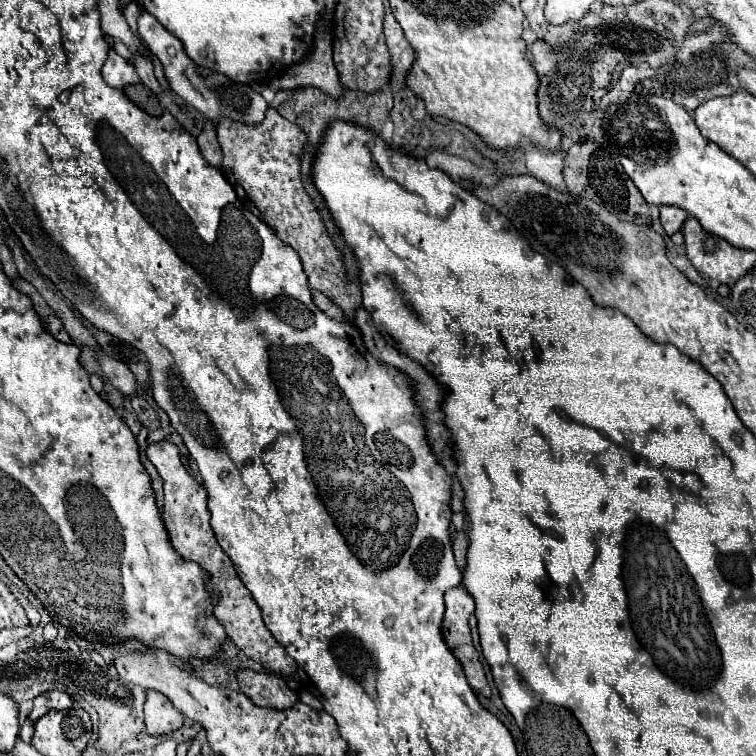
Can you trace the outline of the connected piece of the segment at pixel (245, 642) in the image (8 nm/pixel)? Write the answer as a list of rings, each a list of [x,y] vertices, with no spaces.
[[[164,439],[158,443],[150,443],[146,449],[148,459],[152,461],[152,465],[158,469],[160,477],[164,479],[164,525],[168,529],[172,547],[186,559],[186,561],[196,561],[208,575],[208,589],[218,595],[218,601],[214,605],[214,617],[224,625],[226,635],[238,645],[238,649],[242,649],[250,659],[258,661],[260,665],[264,665],[264,669],[278,673],[278,675],[292,675],[296,671],[296,663],[292,661],[292,657],[282,649],[282,645],[278,645],[278,641],[272,637],[272,633],[266,629],[262,617],[260,617],[260,607],[256,605],[256,601],[252,599],[250,591],[246,589],[246,585],[240,581],[240,577],[236,575],[230,557],[222,551],[222,547],[218,545],[212,529],[210,529],[210,513],[206,507],[206,491],[200,483],[194,481],[194,477],[190,477],[180,461],[180,453],[178,447]]]

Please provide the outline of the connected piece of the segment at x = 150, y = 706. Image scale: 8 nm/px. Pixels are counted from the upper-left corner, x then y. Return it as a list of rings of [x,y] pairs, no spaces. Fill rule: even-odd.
[[[152,689],[146,691],[144,717],[146,717],[146,729],[150,735],[170,733],[178,729],[184,721],[182,713],[170,703],[170,699]]]

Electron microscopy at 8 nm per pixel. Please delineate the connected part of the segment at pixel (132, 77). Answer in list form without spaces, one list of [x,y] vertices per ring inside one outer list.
[[[110,49],[108,59],[102,67],[102,77],[108,85],[116,87],[116,89],[124,89],[130,83],[140,83],[140,77],[136,73],[136,69],[132,67],[130,61],[126,61],[124,57],[120,57],[114,49]]]

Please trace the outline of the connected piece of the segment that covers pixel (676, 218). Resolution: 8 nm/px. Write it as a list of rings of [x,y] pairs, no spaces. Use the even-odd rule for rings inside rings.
[[[674,205],[660,207],[660,221],[662,221],[662,225],[664,225],[668,235],[680,231],[684,221],[686,221],[686,217],[688,217],[688,213],[684,209],[680,209],[680,207],[674,207]]]

